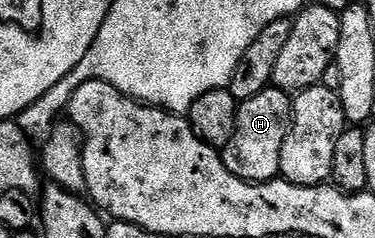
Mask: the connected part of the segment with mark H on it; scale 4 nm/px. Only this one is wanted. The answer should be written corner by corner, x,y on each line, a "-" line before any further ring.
269,88
258,92
258,96
250,96
250,100
239,103
236,107
236,123
234,136
230,144
222,148
222,157
226,168
243,182
270,182
280,178
282,164
282,148
288,135
288,124
292,121
292,98
283,90

